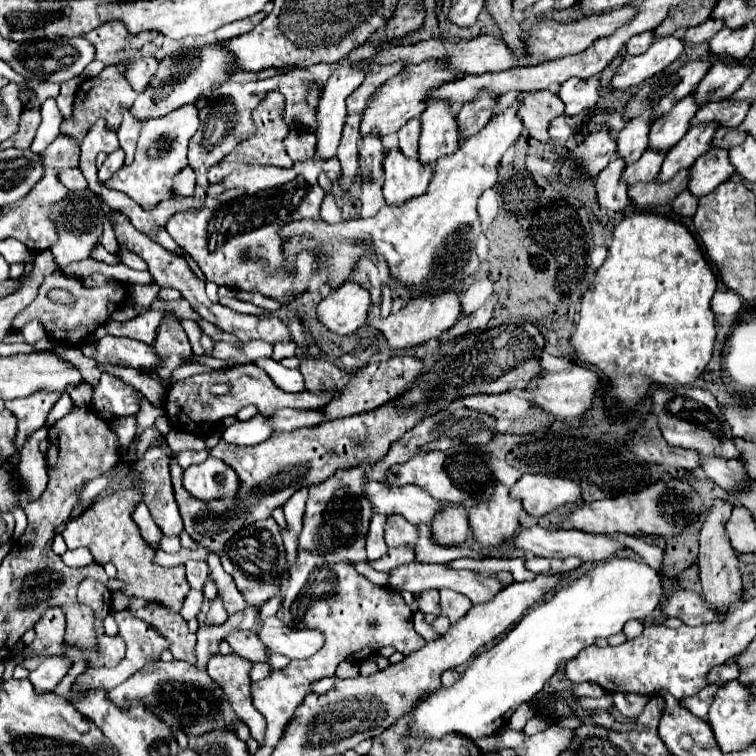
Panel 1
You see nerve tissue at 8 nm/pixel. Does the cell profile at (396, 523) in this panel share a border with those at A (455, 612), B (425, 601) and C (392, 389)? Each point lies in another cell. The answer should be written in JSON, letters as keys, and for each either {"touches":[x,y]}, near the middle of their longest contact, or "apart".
{"A":"apart","B":"apart","C":"apart"}

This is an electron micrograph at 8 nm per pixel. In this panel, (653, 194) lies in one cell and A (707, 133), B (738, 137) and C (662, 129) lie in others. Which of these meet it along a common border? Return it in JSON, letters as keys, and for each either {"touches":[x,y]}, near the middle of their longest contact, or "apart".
{"A":{"touches":[673,175]},"B":"apart","C":"apart"}

